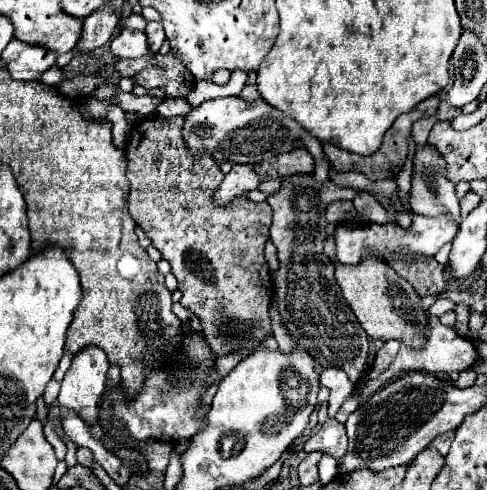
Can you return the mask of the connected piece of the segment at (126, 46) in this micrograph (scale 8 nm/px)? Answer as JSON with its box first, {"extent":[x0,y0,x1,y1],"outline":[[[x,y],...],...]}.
{"extent":[111,29,147,59],"outline":[[[121,29],[121,33],[111,43],[111,51],[117,59],[137,59],[143,57],[147,49],[145,33],[133,29]]]}

